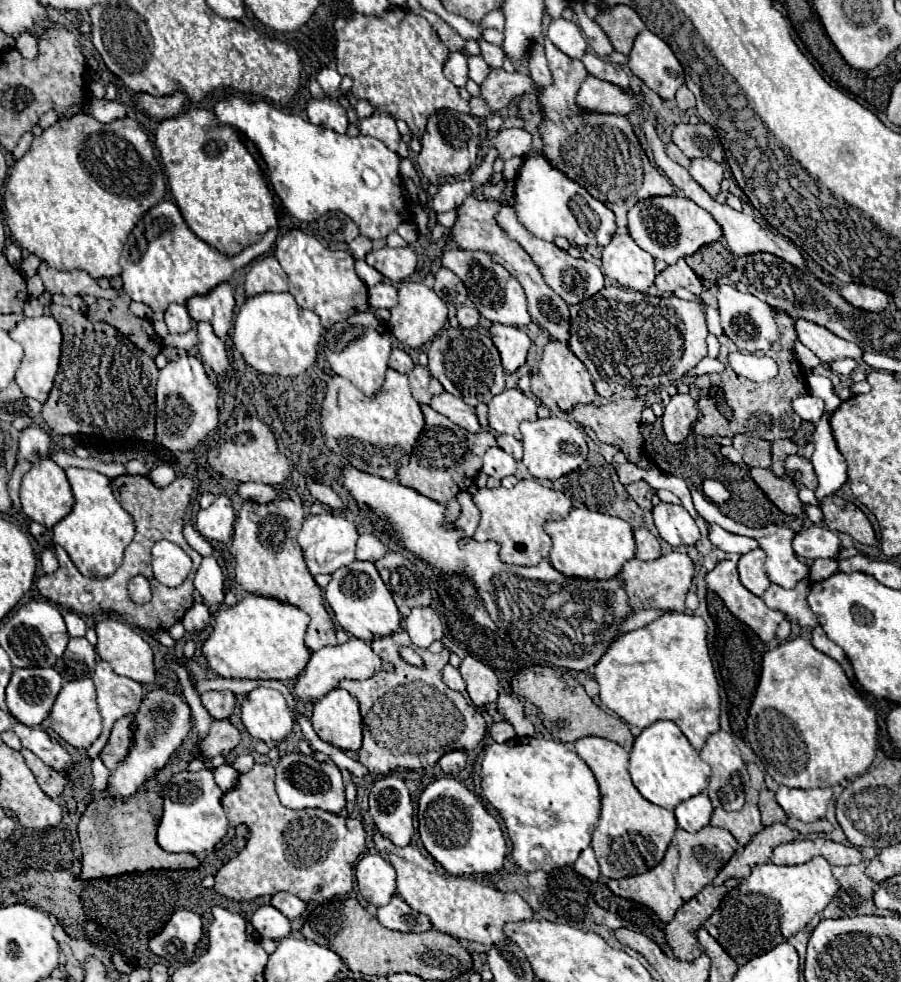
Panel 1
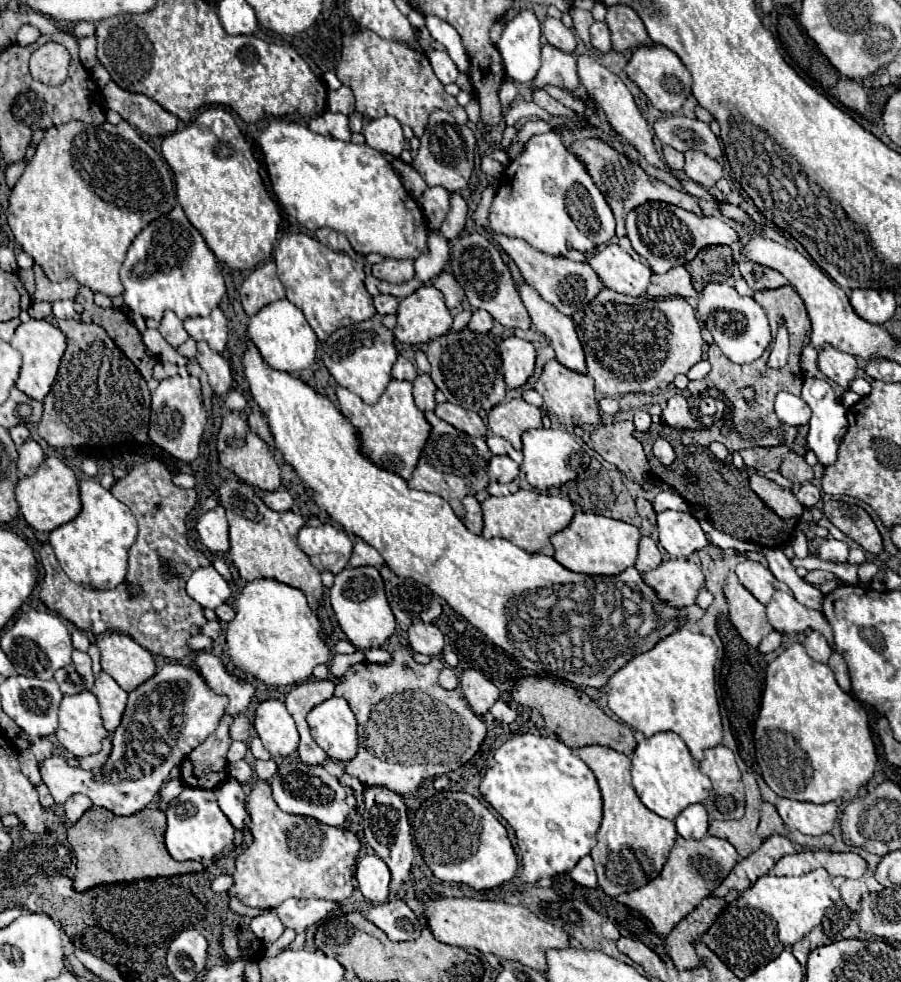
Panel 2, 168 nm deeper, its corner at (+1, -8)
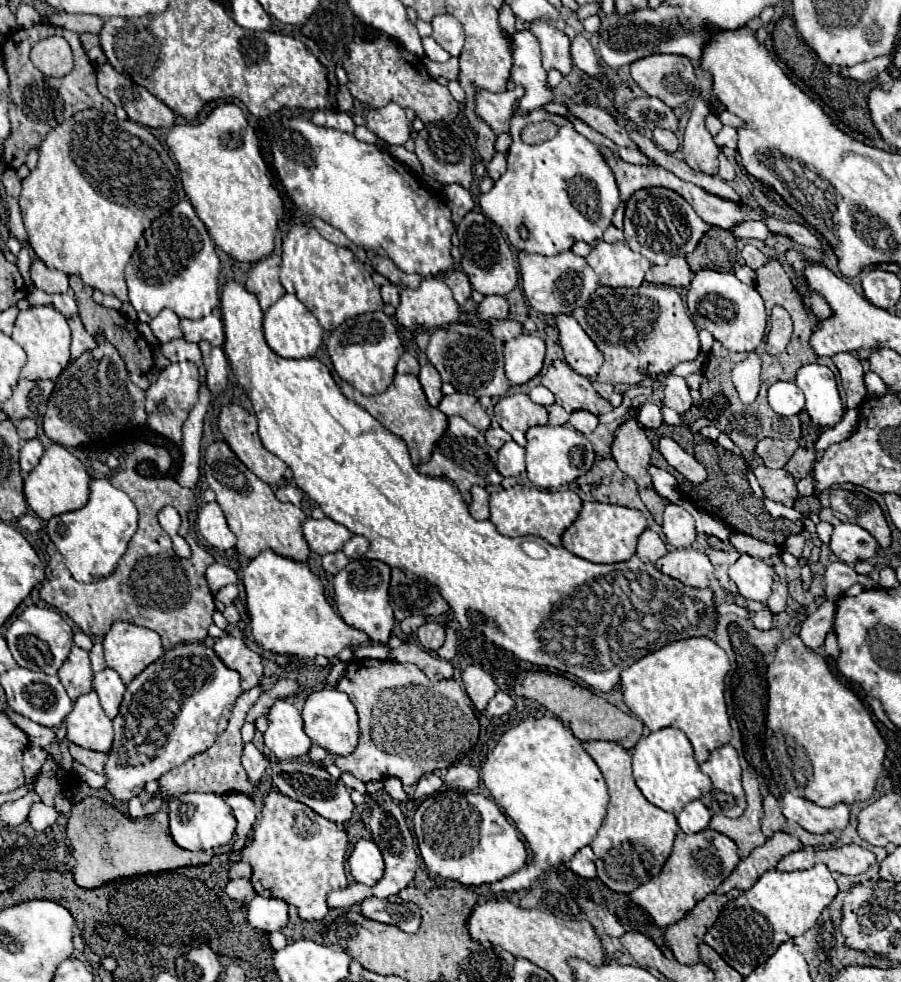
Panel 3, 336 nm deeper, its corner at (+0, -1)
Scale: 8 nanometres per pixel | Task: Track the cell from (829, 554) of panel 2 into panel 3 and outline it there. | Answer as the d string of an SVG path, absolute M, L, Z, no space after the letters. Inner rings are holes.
M838 524L834 526L828 546L838 560L846 564L856 564L860 560L872 558L876 554L878 542L858 524Z

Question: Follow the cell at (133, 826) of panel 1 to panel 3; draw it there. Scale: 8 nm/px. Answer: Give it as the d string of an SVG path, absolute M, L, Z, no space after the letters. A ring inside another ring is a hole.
M94 796L84 798L72 806L72 814L66 824L66 836L72 844L72 856L76 858L74 880L82 888L98 888L116 878L164 872L182 866L198 866L210 860L206 852L188 852L172 842L168 814L164 810L158 810L156 814L144 816L140 820L132 820L118 808L108 806L104 800Z

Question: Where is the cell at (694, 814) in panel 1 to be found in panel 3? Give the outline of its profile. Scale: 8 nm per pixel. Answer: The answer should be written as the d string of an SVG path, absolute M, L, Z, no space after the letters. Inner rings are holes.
M692 800L688 802L680 814L676 816L680 828L686 832L686 834L692 834L692 832L702 832L704 828L708 828L708 822L710 822L710 810L700 802L700 800Z

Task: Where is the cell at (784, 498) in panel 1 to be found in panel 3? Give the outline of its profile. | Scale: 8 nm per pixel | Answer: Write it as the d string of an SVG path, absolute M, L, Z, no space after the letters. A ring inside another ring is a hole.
M756 466L754 468L756 480L764 490L764 496L784 504L784 506L794 506L796 498L798 498L798 490L796 490L796 480L786 472L786 470L772 470L766 466Z

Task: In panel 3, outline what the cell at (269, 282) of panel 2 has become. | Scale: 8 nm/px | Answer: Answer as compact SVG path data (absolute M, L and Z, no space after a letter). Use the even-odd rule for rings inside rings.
M270 254L268 258L260 260L248 274L246 290L258 298L262 312L266 312L280 296L286 294L284 286L278 280L278 270L280 254Z

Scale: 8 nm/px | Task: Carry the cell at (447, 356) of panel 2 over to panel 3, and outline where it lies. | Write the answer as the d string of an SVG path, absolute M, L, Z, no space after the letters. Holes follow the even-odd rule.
M450 324L448 328L438 328L430 336L430 344L426 350L428 360L440 372L444 382L450 382L458 392L472 394L476 398L490 396L500 398L508 392L510 382L504 374L504 342L494 338L484 326L470 324Z

